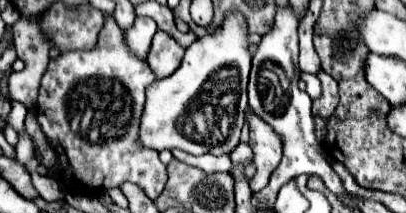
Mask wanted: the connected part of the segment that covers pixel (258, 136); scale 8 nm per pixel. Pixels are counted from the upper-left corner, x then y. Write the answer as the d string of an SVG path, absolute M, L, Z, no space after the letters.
M249 115L247 121L251 137L249 145L255 155L253 165L257 167L257 173L251 179L251 191L261 191L267 185L275 167L281 163L281 141L271 131L271 127L267 127L267 123L263 123L263 119L259 119L257 115Z

